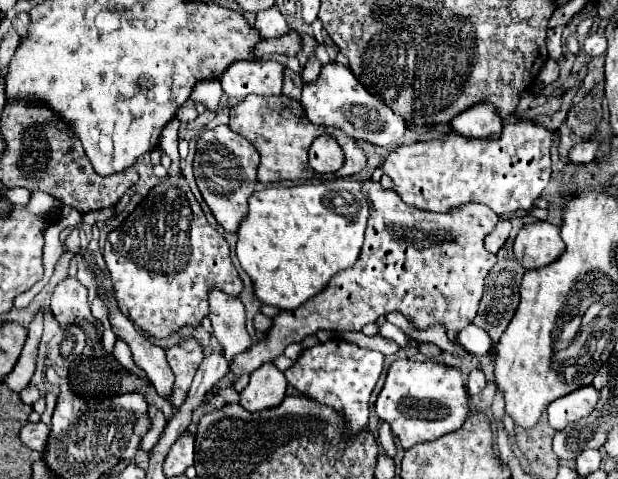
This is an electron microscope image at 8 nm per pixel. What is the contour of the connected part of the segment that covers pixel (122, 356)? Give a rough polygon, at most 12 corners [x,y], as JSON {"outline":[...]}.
{"outline":[[121,339],[115,341],[113,355],[121,361],[131,373],[141,377],[139,371],[131,359],[131,349]]}

